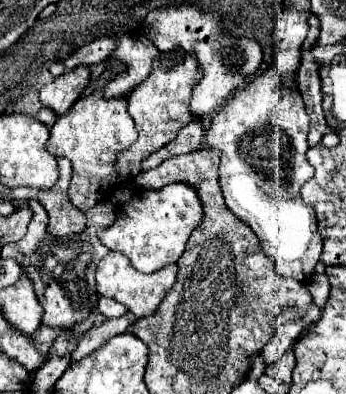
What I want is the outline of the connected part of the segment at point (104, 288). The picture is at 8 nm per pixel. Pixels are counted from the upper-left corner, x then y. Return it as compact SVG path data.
M109 252L109 254L99 262L99 272L97 272L99 294L119 300L119 302L125 304L137 318L145 318L145 316L151 316L151 312L157 310L157 306L161 304L161 300L165 298L165 294L169 292L169 288L175 284L175 270L177 270L177 264L171 264L171 266L161 268L161 270L157 270L157 272L143 274L143 272L139 272L139 270L135 270L135 268L131 266L131 262L127 260L127 256L123 256L123 254L119 254L119 252Z

